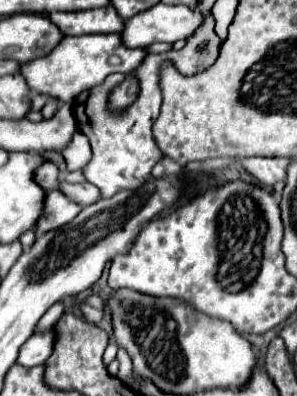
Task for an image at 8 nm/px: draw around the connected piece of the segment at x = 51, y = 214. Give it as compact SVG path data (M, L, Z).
M49 191L43 199L43 213L39 221L35 223L37 233L45 233L49 229L57 229L65 223L69 223L77 213L81 211L81 205L73 203L61 191Z

